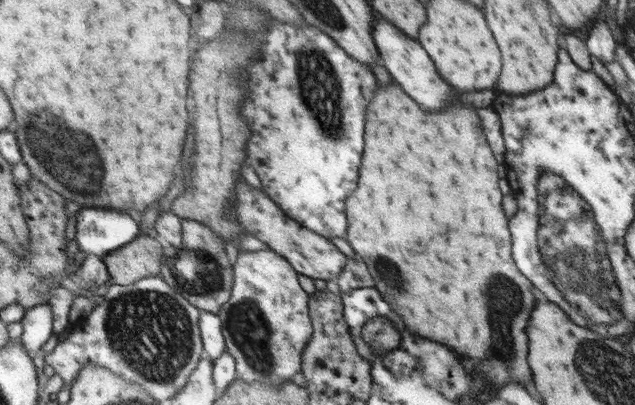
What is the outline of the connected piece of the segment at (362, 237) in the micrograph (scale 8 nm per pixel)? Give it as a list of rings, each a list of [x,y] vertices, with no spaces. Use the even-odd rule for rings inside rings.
[[[389,83],[378,87],[369,101],[369,111],[365,111],[365,163],[361,163],[361,183],[357,183],[357,191],[349,195],[349,227],[347,227],[346,241],[352,247],[355,255],[361,258],[368,270],[369,276],[373,279],[374,289],[381,299],[389,303],[393,311],[397,311],[405,321],[411,333],[419,337],[427,337],[431,341],[437,341],[441,345],[447,345],[449,349],[457,351],[461,357],[461,363],[467,373],[479,371],[483,379],[489,381],[493,387],[501,387],[507,381],[521,379],[521,383],[527,383],[531,379],[529,367],[525,363],[527,353],[527,339],[525,339],[525,323],[529,317],[529,311],[533,309],[533,295],[531,295],[531,283],[515,269],[511,261],[511,239],[507,231],[507,219],[501,211],[501,191],[497,189],[497,163],[485,143],[483,131],[479,127],[479,117],[473,111],[473,107],[467,107],[463,103],[451,103],[447,109],[441,111],[423,111],[419,105],[409,99],[397,85]],[[469,259],[471,267],[465,267],[465,261]]]

